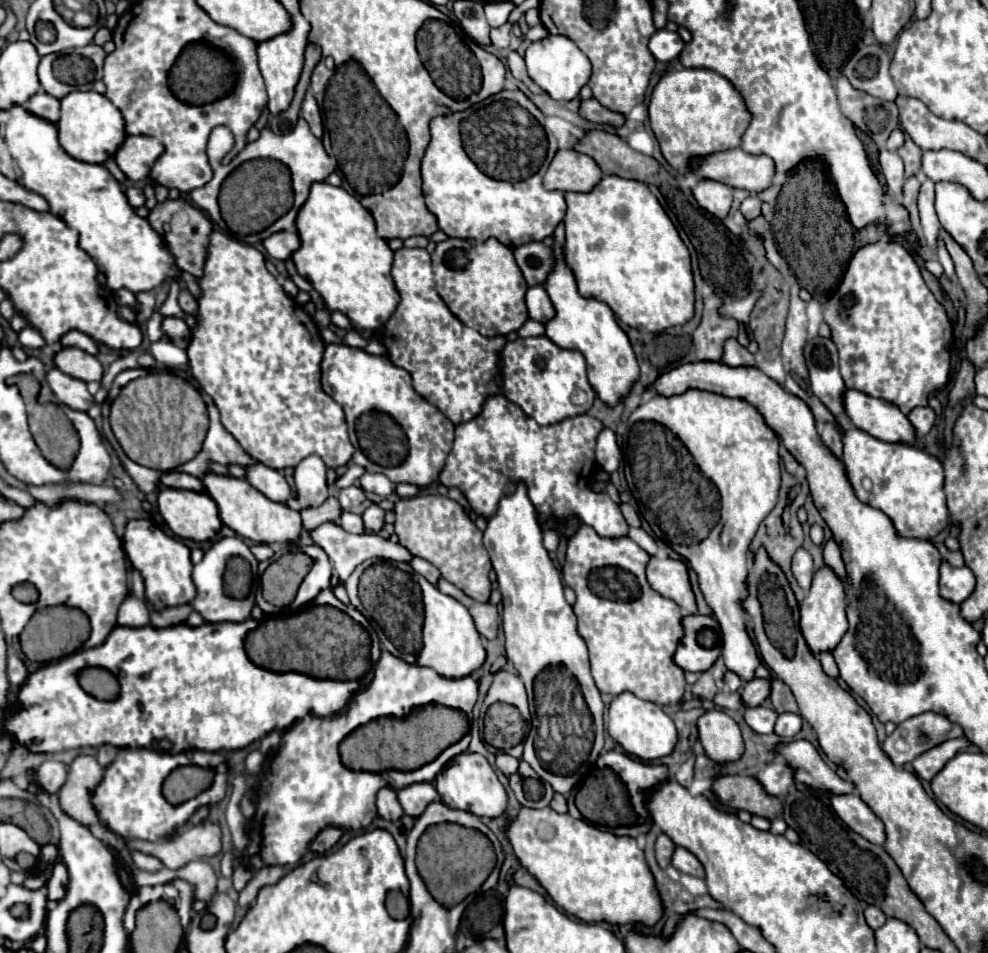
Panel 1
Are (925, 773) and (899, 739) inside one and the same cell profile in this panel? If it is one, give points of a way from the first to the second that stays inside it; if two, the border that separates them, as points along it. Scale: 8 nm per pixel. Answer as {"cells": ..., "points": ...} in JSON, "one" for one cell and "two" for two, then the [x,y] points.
{"cells":"two","points":[[912,763],[925,751],[929,751],[929,749],[933,749],[937,745],[942,745],[945,741],[964,736]]}

